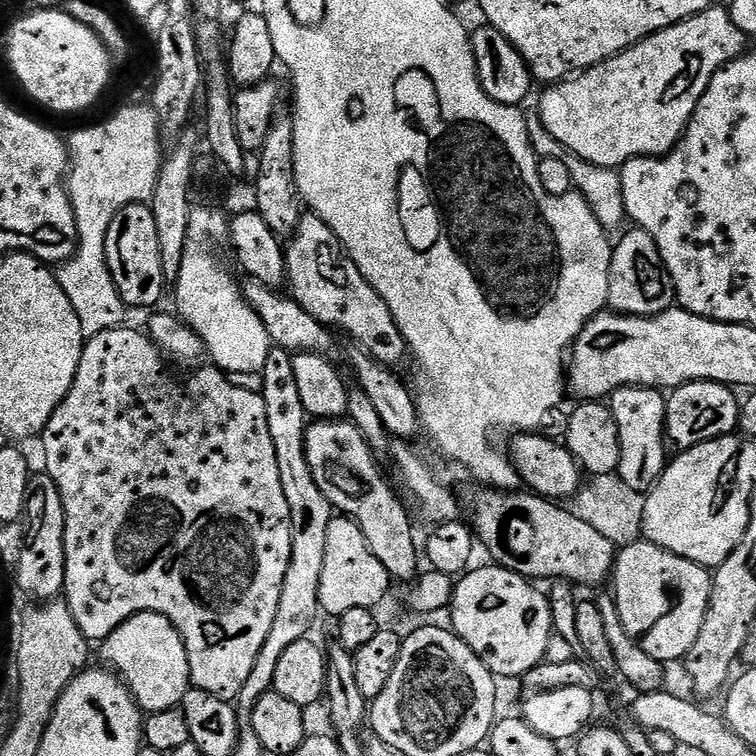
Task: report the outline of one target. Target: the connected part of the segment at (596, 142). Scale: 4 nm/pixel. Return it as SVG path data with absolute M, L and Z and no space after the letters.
M727 7L707 8L689 20L650 34L645 40L639 40L634 46L609 60L603 60L601 64L545 87L538 106L542 125L566 152L572 152L587 164L596 164L599 168L616 170L626 161L639 156L667 156L684 136L713 74L731 60L745 55L744 43L744 32L738 30Z

